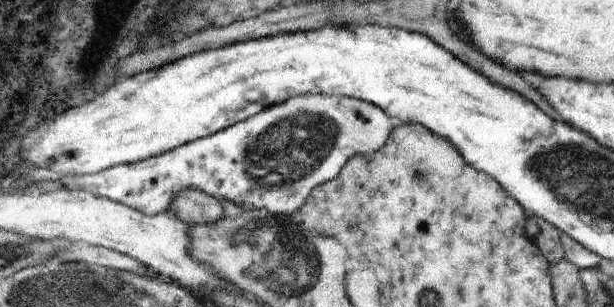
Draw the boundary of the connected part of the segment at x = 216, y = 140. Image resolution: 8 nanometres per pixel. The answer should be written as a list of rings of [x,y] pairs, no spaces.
[[[305,94],[290,98],[288,102],[261,111],[245,122],[238,122],[218,134],[197,139],[181,145],[157,157],[145,159],[131,165],[111,167],[100,174],[57,177],[63,189],[79,189],[105,197],[144,215],[164,214],[171,208],[173,199],[183,189],[199,189],[220,201],[233,201],[243,209],[267,209],[273,213],[291,215],[301,209],[312,195],[313,189],[325,181],[331,181],[339,175],[355,155],[371,155],[385,146],[392,134],[391,118],[381,108],[371,103],[348,96]]]

